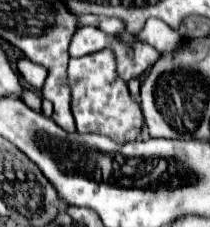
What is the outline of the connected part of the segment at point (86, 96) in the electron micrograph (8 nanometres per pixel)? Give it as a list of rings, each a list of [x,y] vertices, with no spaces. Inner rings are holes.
[[[104,49],[84,57],[72,57],[68,63],[68,81],[72,89],[72,115],[78,133],[98,133],[114,139],[116,143],[136,141],[142,133],[140,105],[130,97],[126,83],[116,73],[114,53]]]

